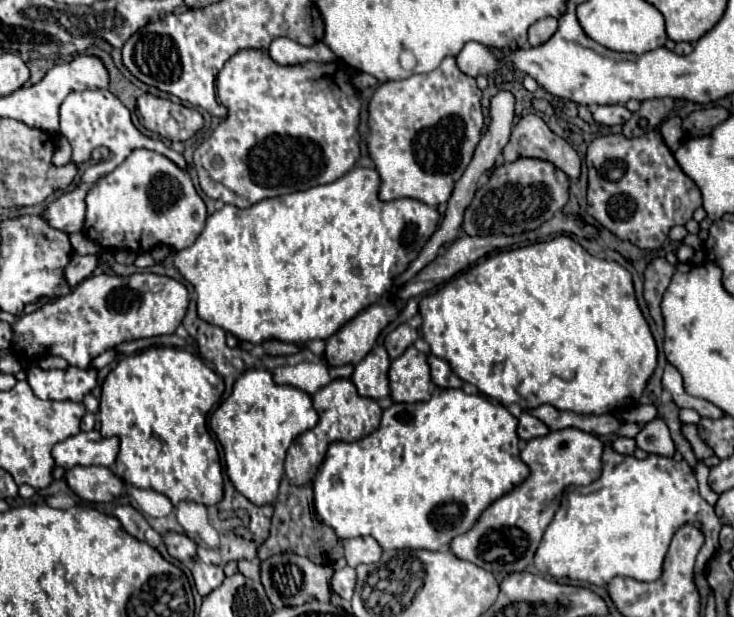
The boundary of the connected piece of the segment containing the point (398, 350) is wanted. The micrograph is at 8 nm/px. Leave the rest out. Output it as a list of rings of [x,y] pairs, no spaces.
[[[400,324],[396,330],[392,330],[392,332],[386,336],[384,346],[386,346],[390,358],[394,360],[394,358],[402,356],[404,350],[406,350],[408,346],[412,346],[418,338],[420,338],[420,334],[418,334],[416,328],[410,328],[408,324]]]

